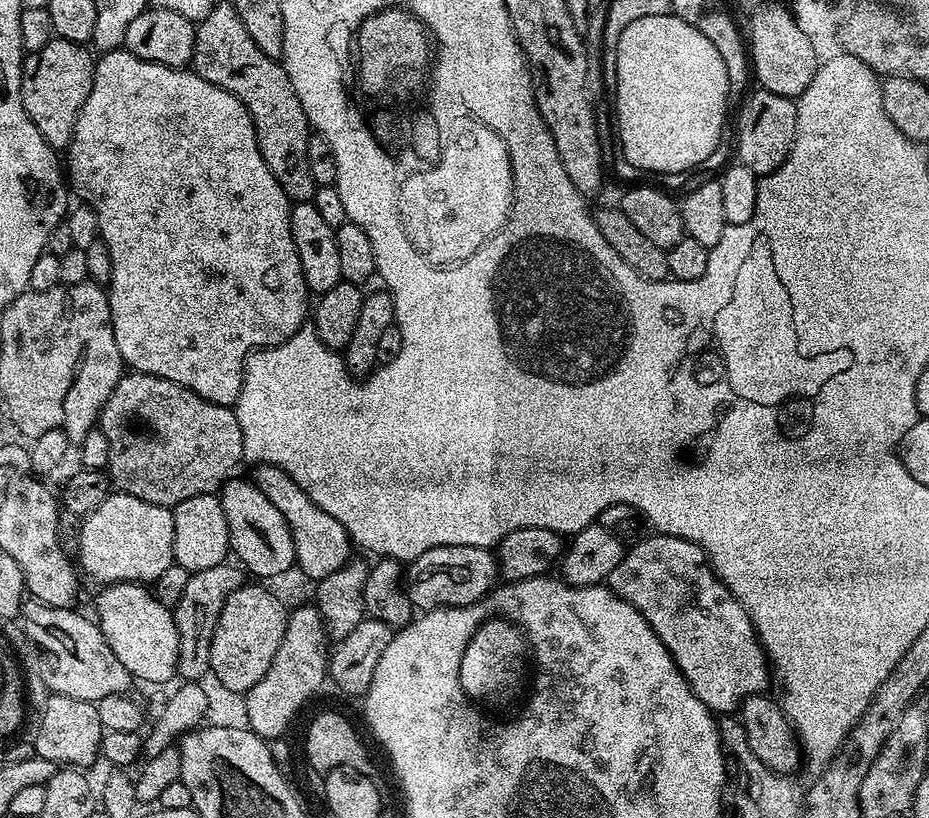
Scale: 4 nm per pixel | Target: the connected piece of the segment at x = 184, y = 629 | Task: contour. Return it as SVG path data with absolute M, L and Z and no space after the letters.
M232 562L210 566L210 570L202 570L189 575L186 590L174 609L178 630L176 676L181 681L200 682L205 679L204 675L206 677L209 675L208 655L214 638L214 626L218 622L218 614L222 614L222 606L226 598L230 598L230 594L245 583L246 576L243 575L245 576L245 573Z

